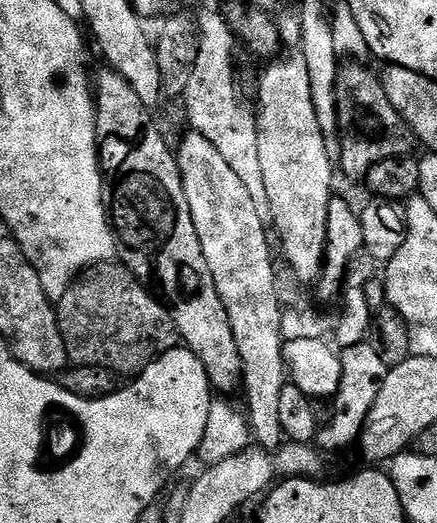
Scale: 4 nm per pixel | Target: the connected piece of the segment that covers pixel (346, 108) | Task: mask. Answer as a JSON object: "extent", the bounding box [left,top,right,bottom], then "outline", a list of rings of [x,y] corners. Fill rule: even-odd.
{"extent":[335,62,417,181],"outline":[[[347,62],[340,67],[339,77],[335,83],[335,97],[337,98],[337,110],[339,111],[339,133],[343,150],[337,154],[337,164],[343,167],[343,172],[351,180],[362,181],[377,166],[379,162],[407,158],[417,148],[415,132],[408,126],[407,121],[393,110],[393,102],[389,102],[389,94],[385,94],[385,86],[378,75],[375,76],[367,69],[363,62]]]}

